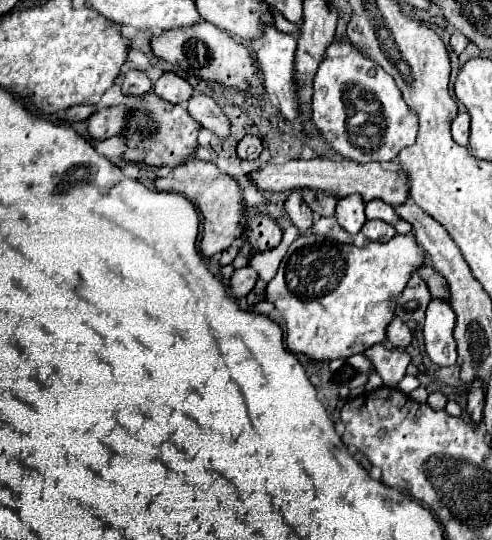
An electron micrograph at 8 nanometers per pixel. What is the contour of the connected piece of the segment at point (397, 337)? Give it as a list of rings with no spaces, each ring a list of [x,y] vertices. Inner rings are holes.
[[[393,318],[391,324],[387,326],[387,342],[393,348],[405,348],[411,342],[411,330],[405,326],[403,320]]]

